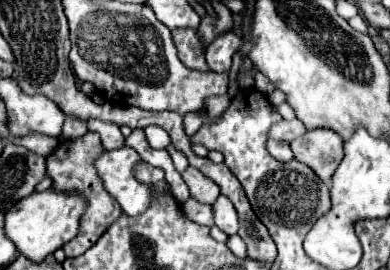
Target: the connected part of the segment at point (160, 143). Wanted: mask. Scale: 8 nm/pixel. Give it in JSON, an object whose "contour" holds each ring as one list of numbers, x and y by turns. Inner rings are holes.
{"contour":[[148,126,144,132,146,132,146,138,148,138,152,148,160,148,160,150,164,148,166,150,170,146,170,136,166,130,162,130,158,126]]}

